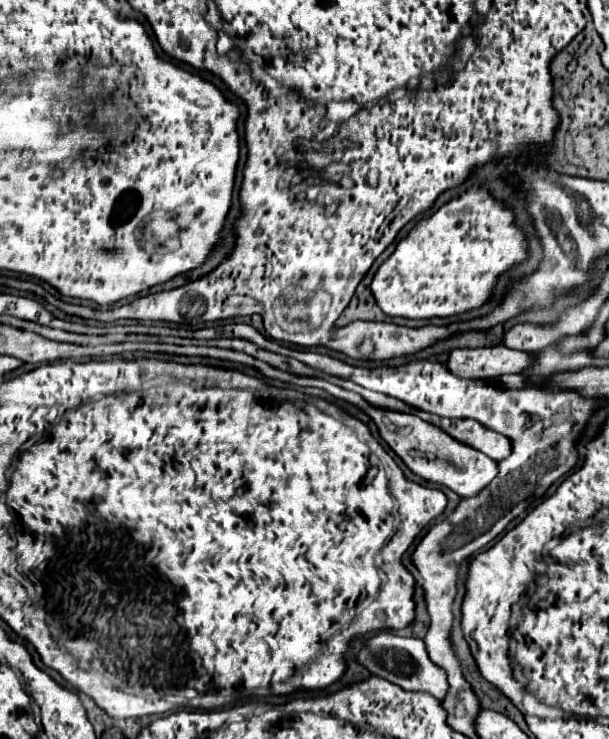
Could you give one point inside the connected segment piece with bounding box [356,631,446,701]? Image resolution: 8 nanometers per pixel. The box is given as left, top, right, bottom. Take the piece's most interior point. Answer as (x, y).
(402, 660)

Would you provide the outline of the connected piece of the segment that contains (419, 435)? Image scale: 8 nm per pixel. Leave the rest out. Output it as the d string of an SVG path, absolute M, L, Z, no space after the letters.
M116 343L116 345L108 345L108 349L104 349L104 353L108 353L108 355L118 355L118 353L124 353L124 351L152 351L152 353L168 353L168 355L214 357L214 359L232 361L232 363L242 363L242 365L254 367L256 371L260 371L268 379L278 379L278 381L284 381L284 383L290 383L290 385L298 385L298 387L318 387L318 389L326 391L328 395L332 395L334 399L350 403L350 405L356 405L358 409L362 409L376 423L376 427L380 431L380 437L390 445L390 449L406 463L406 467L414 475L418 475L418 477L422 477L424 481L430 481L430 483L446 485L448 489L452 489L460 497L470 497L470 495L480 493L480 489L484 489L496 477L496 463L490 457L486 457L484 453L480 453L480 451L476 451L476 449L452 439L442 429L438 429L438 427L434 427L434 425L430 425L430 423L426 423L426 421L422 421L420 417L414 417L414 415L374 409L364 399L360 399L356 393L340 389L340 387L336 387L336 385L332 385L332 383L328 383L324 379L290 375L290 373L284 373L280 369L270 367L264 361L256 361L254 357L248 357L246 353L230 351L230 349L218 349L218 347L174 347L174 345L162 345L162 343Z

